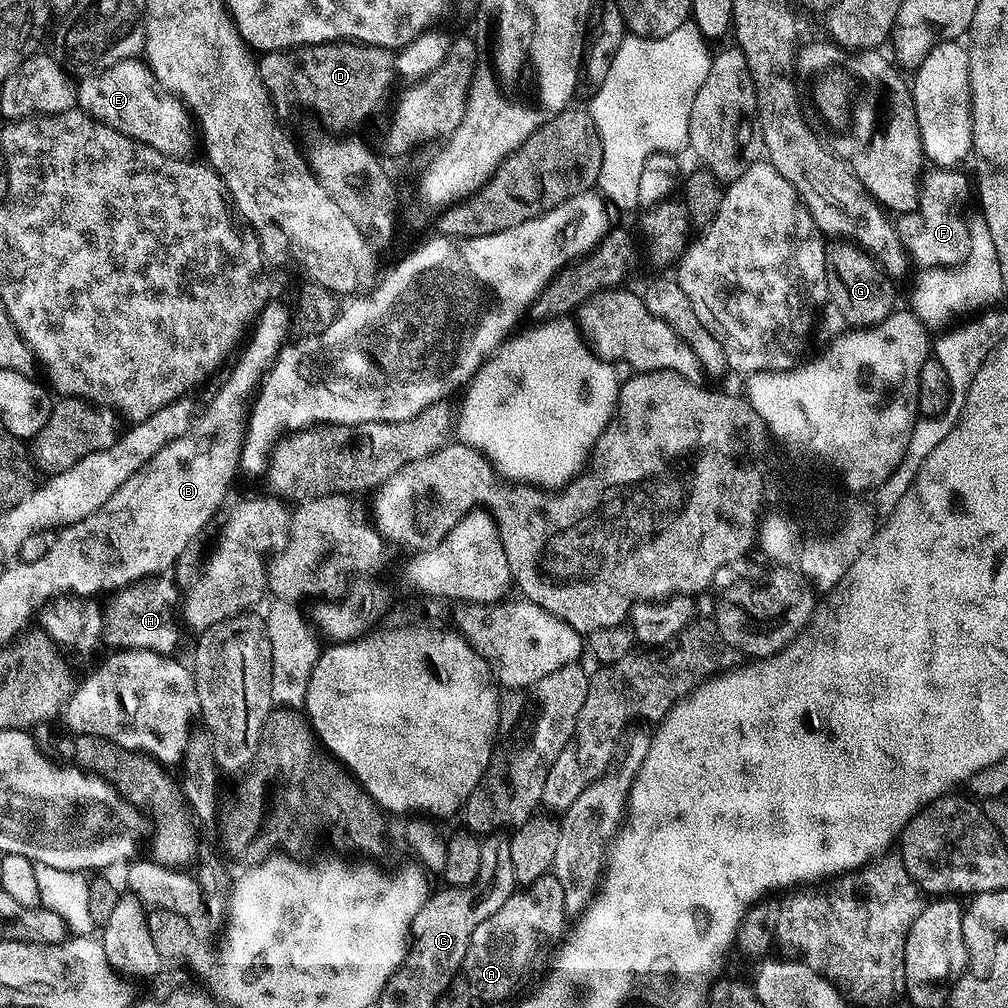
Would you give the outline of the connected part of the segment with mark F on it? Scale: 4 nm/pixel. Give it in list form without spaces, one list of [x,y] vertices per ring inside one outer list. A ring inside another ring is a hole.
[[[950,168],[925,171],[920,182],[919,208],[899,217],[898,231],[904,249],[915,263],[920,263],[921,269],[955,268],[968,256],[970,220],[964,217],[964,207],[968,196],[970,200],[970,180],[960,172]]]

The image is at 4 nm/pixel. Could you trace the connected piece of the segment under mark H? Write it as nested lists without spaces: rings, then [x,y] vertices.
[[[159,575],[153,578],[146,578],[129,585],[125,589],[117,591],[111,597],[112,602],[104,615],[103,643],[109,644],[109,649],[123,650],[126,648],[137,648],[138,650],[150,650],[157,652],[160,656],[171,657],[172,652],[180,644],[180,628],[176,625],[176,612],[178,616],[178,588],[167,575]]]

